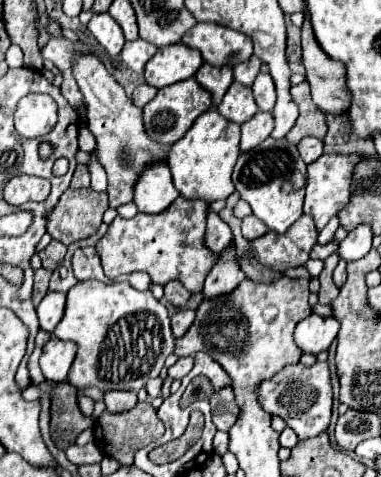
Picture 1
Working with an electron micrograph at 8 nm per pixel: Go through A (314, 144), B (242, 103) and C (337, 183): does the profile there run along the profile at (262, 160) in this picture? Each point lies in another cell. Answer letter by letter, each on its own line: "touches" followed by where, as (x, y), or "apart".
A: touches (300, 155)
B: apart
C: touches (304, 189)

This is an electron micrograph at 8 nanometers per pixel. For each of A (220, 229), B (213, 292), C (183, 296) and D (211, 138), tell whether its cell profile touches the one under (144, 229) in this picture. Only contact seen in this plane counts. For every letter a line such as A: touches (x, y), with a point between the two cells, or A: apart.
A: touches (205, 236)
B: touches (208, 272)
C: touches (181, 283)
D: touches (195, 199)

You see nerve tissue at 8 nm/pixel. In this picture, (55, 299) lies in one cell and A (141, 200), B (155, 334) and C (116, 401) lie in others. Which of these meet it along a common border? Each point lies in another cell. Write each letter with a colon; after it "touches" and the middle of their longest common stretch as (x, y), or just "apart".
A: apart
B: touches (62, 315)
C: apart

